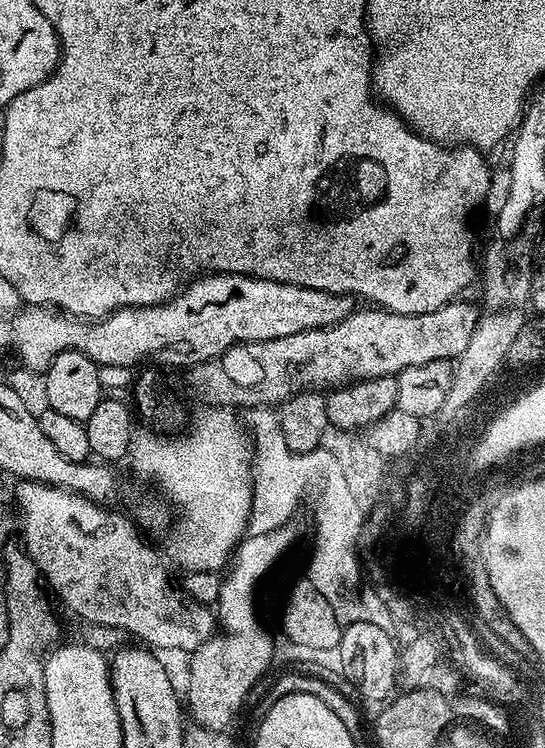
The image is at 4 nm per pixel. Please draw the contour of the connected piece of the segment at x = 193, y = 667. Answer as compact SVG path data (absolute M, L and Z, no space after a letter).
M287 527L275 528L272 532L267 532L266 534L258 534L247 535L243 540L240 541L235 553L234 559L231 561L230 567L227 569L228 577L225 575L223 579L220 581L220 593L218 594L218 598L216 599L216 603L214 605L214 611L218 617L219 627L222 629L217 631L216 635L211 636L208 641L206 641L202 646L198 646L195 652L191 653L190 659L192 660L188 664L188 700L186 696L186 704L190 706L190 710L195 718L193 720L197 725L201 727L206 727L211 729L212 731L223 731L227 729L228 724L231 722L234 714L239 710L240 707L244 704L244 699L248 696L248 691L251 690L252 687L255 686L256 683L260 680L260 675L263 674L264 671L267 670L268 667L272 664L272 636L270 633L264 629L264 624L260 621L260 616L256 613L256 587L259 586L260 583L264 580L264 575L267 574L268 571L271 570L272 567L275 566L276 563L279 562L280 559L284 556L284 551L287 550L288 547L292 544L292 536L288 533L289 529Z

